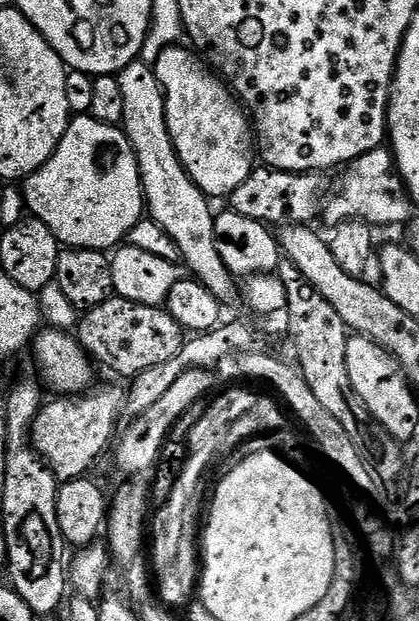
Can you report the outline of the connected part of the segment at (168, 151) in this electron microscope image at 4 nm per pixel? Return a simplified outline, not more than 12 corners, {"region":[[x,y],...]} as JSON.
{"region":[[154,68],[117,75],[148,216],[215,298],[236,294]]}

